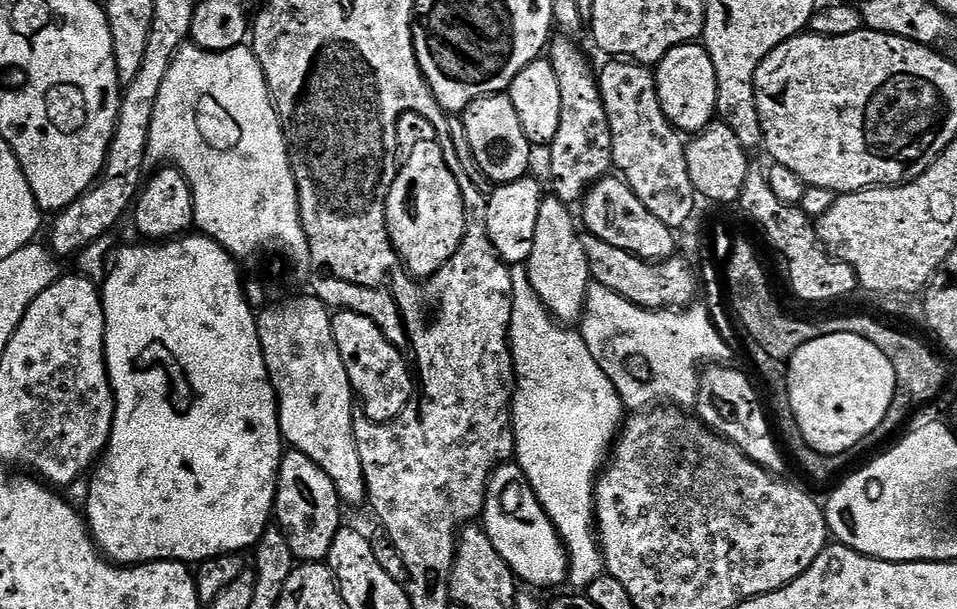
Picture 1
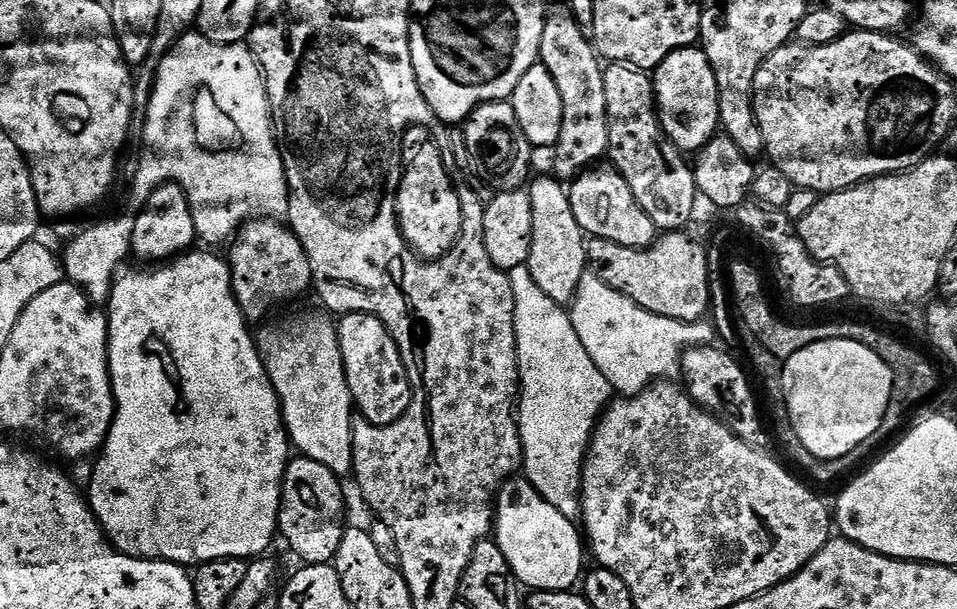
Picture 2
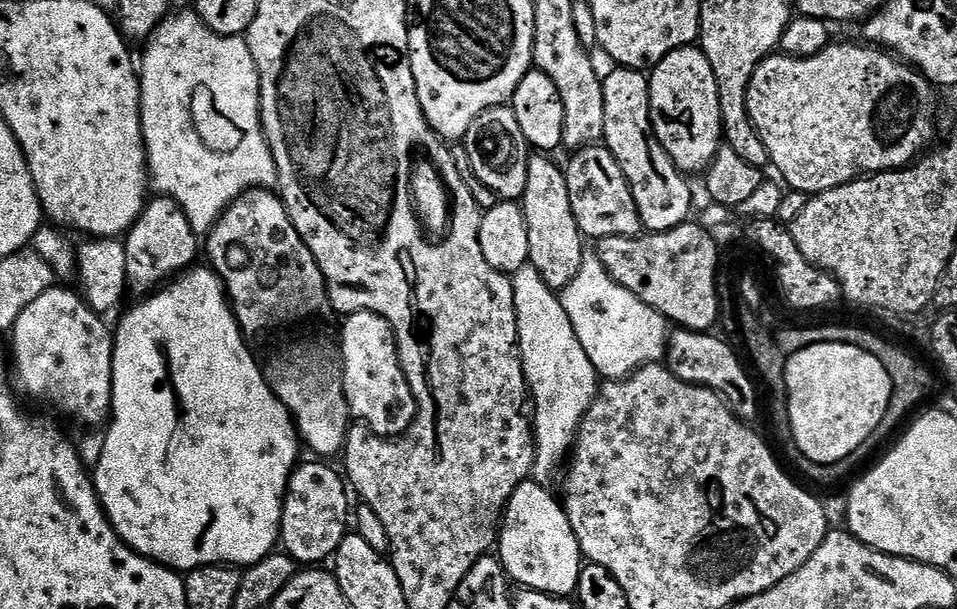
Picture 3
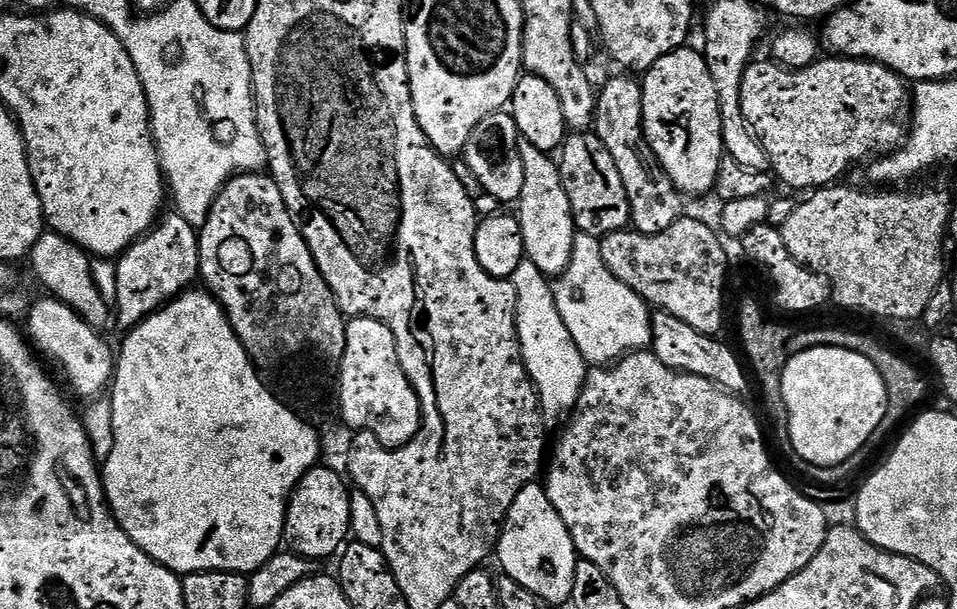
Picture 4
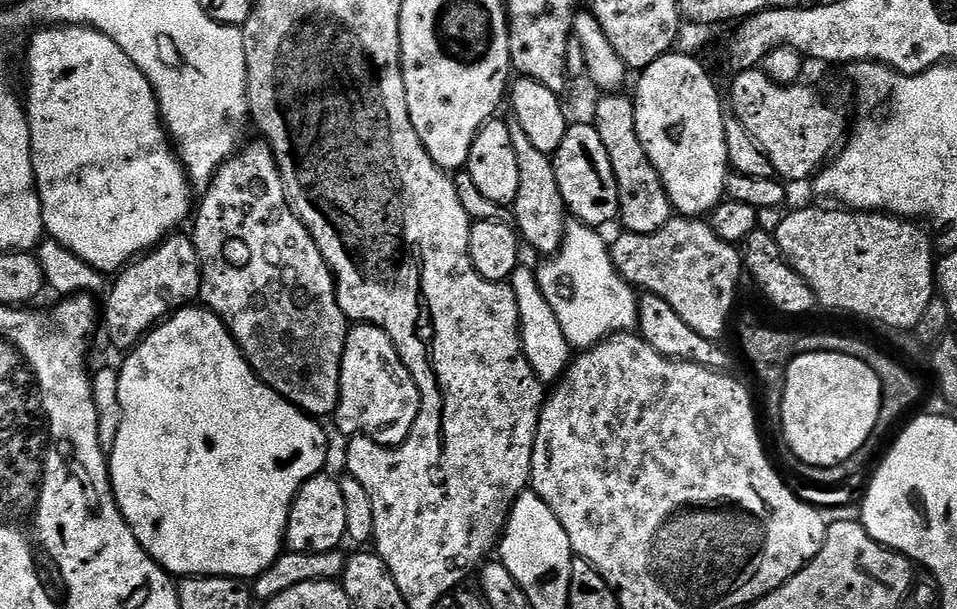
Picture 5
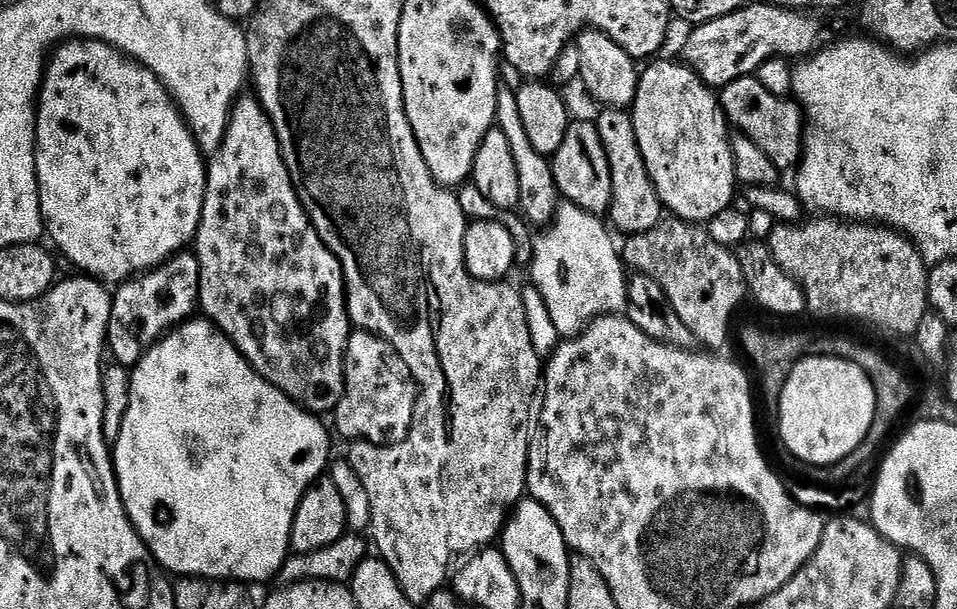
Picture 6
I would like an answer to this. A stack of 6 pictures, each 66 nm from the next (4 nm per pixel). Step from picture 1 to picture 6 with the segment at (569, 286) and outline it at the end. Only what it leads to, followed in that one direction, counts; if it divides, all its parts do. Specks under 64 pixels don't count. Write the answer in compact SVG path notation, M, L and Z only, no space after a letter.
M502 86L498 90L495 127L500 128L502 134L506 134L506 138L510 141L510 151L514 153L514 166L518 166L519 211L529 225L547 226L551 224L552 217L556 215L558 207L558 193L552 166L549 157L538 154L538 150L534 150L534 146L530 143L530 138L526 134L526 126L522 126L522 113L518 111L515 87Z

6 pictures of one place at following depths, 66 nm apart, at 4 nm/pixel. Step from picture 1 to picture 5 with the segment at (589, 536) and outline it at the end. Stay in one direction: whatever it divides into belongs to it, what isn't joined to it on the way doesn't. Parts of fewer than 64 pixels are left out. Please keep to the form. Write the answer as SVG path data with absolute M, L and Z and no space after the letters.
M517 267L510 277L510 287L514 290L514 298L518 302L520 315L520 346L524 357L530 362L537 377L543 383L555 383L571 363L572 349L566 340L562 328L546 302L545 295L538 286L536 273L530 267Z

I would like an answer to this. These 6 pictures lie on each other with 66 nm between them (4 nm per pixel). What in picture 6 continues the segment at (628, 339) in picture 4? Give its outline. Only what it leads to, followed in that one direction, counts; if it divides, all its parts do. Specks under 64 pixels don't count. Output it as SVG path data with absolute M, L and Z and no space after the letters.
M564 202L543 232L544 236L537 235L534 240L531 283L545 299L560 338L572 339L598 317L620 314L627 309L626 265L621 249L612 241L609 225L601 217Z

